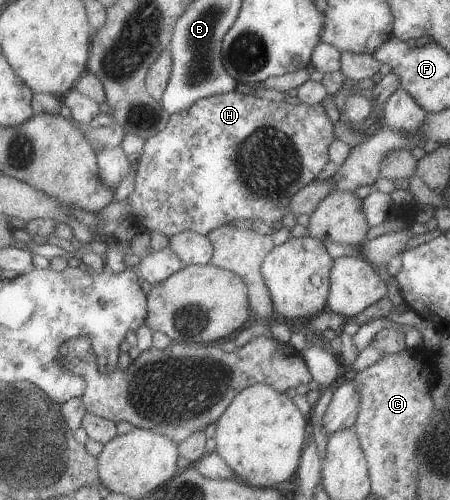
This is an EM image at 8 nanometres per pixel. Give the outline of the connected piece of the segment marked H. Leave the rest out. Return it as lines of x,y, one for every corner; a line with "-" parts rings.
230,91
220,93
209,97
201,98
189,106
186,110
181,110
169,114
166,126
160,132
154,134
144,141
142,154
137,160
137,169
135,170
135,185
132,192
127,196
127,204
129,205
128,218
132,224
142,226
145,232
158,232
170,238
172,235
182,231
194,231
201,235
206,235
207,232
221,227
222,225
230,225
235,220
252,220
255,223
263,225
264,229
270,231
270,225
276,220
287,214
288,200
300,188
306,186
309,182
316,179
316,175
326,166
329,161
327,150
331,142
334,142
335,134
333,124
330,123
328,117
324,113
322,105
307,105
304,103
294,104
286,101
269,101
261,99
254,95
243,95

